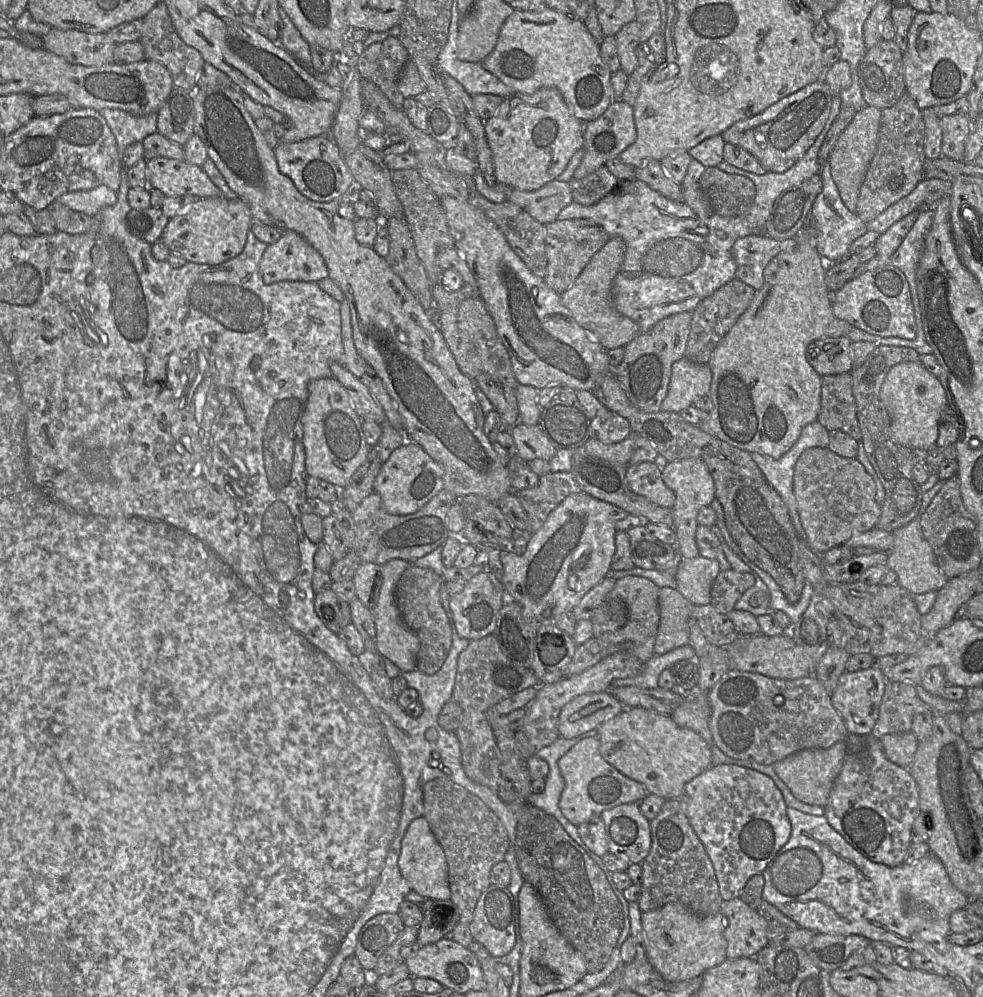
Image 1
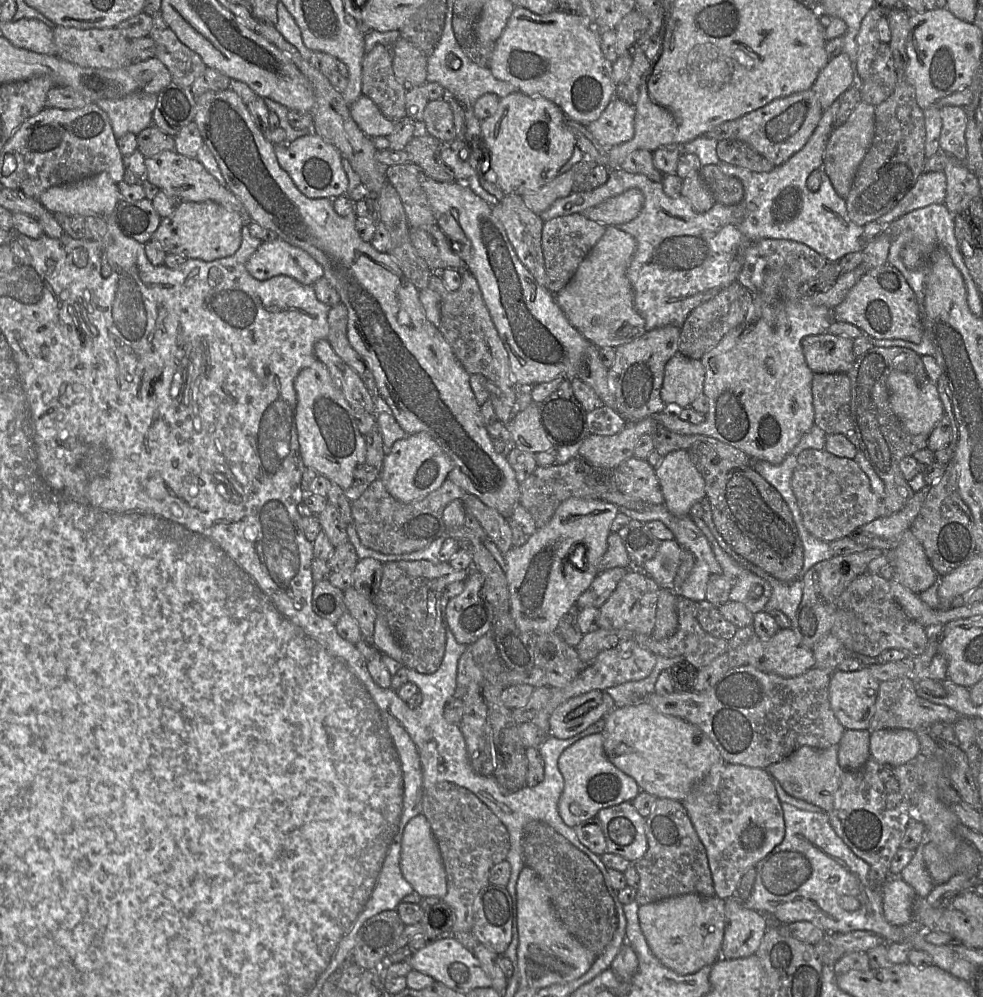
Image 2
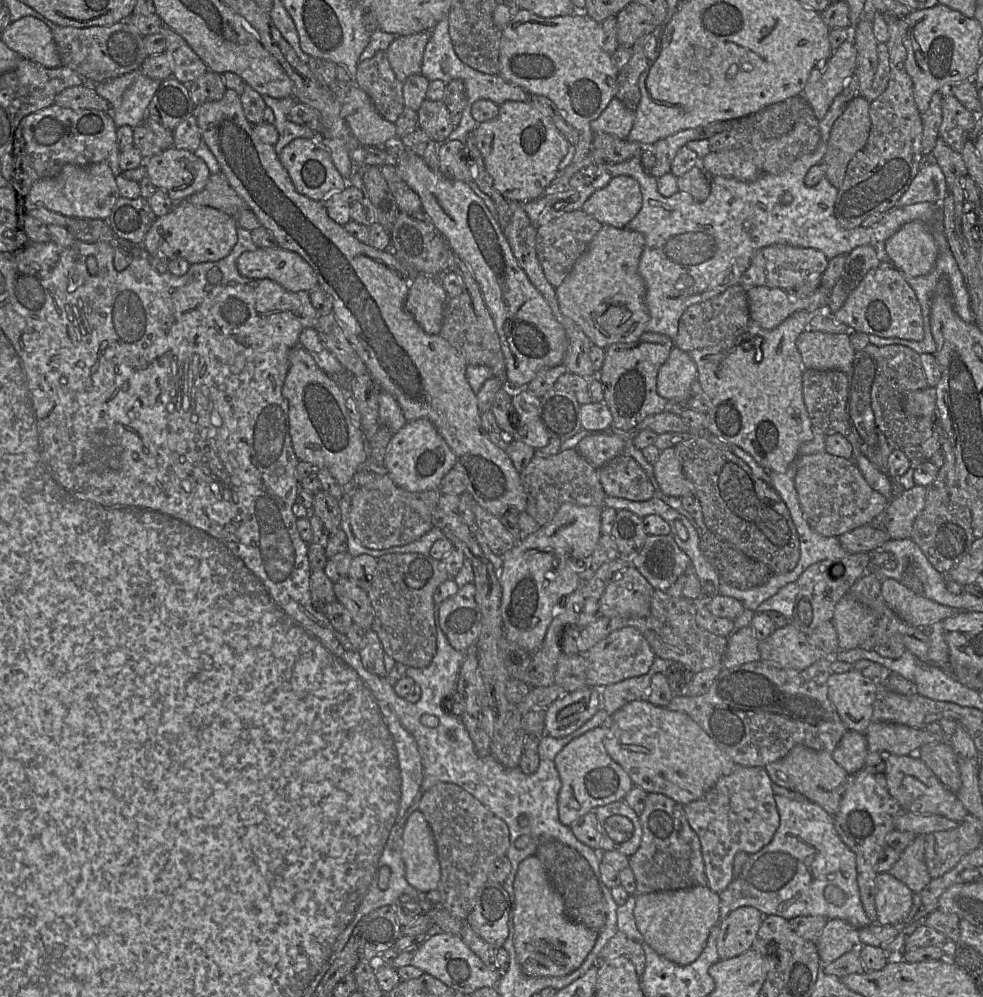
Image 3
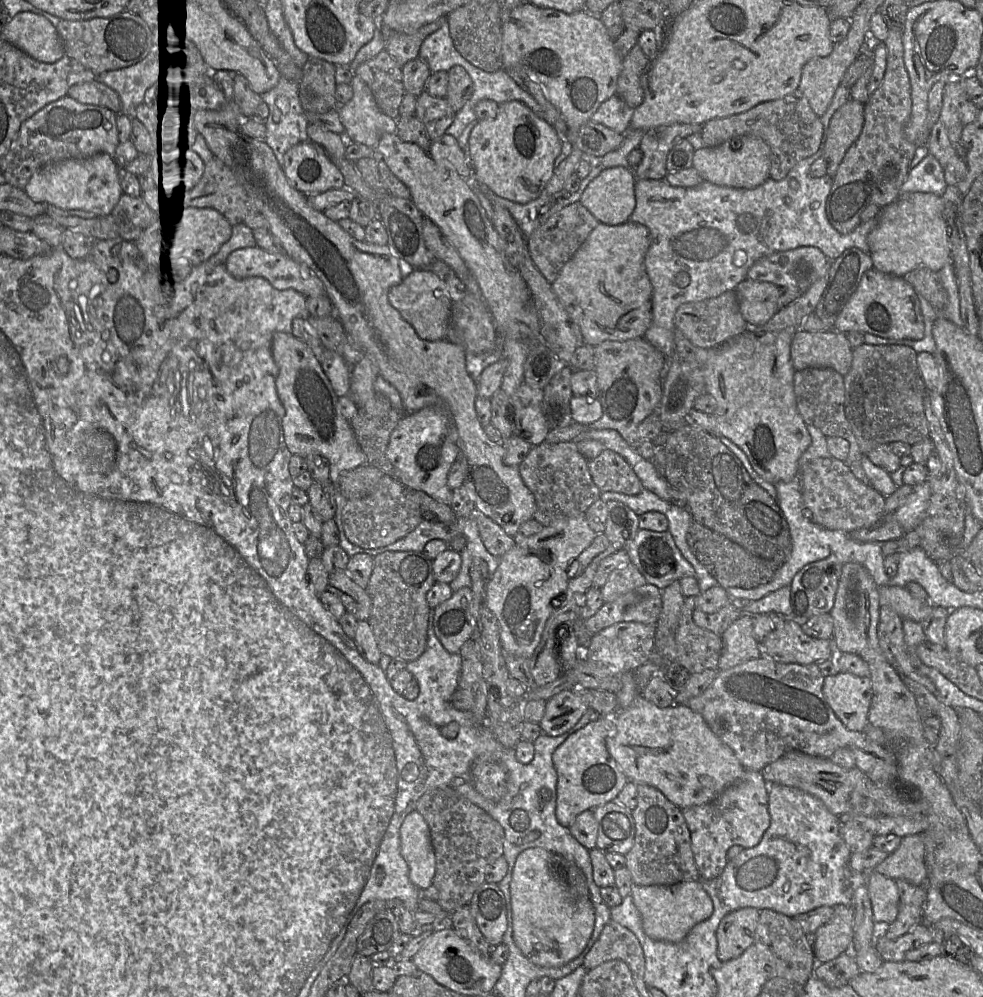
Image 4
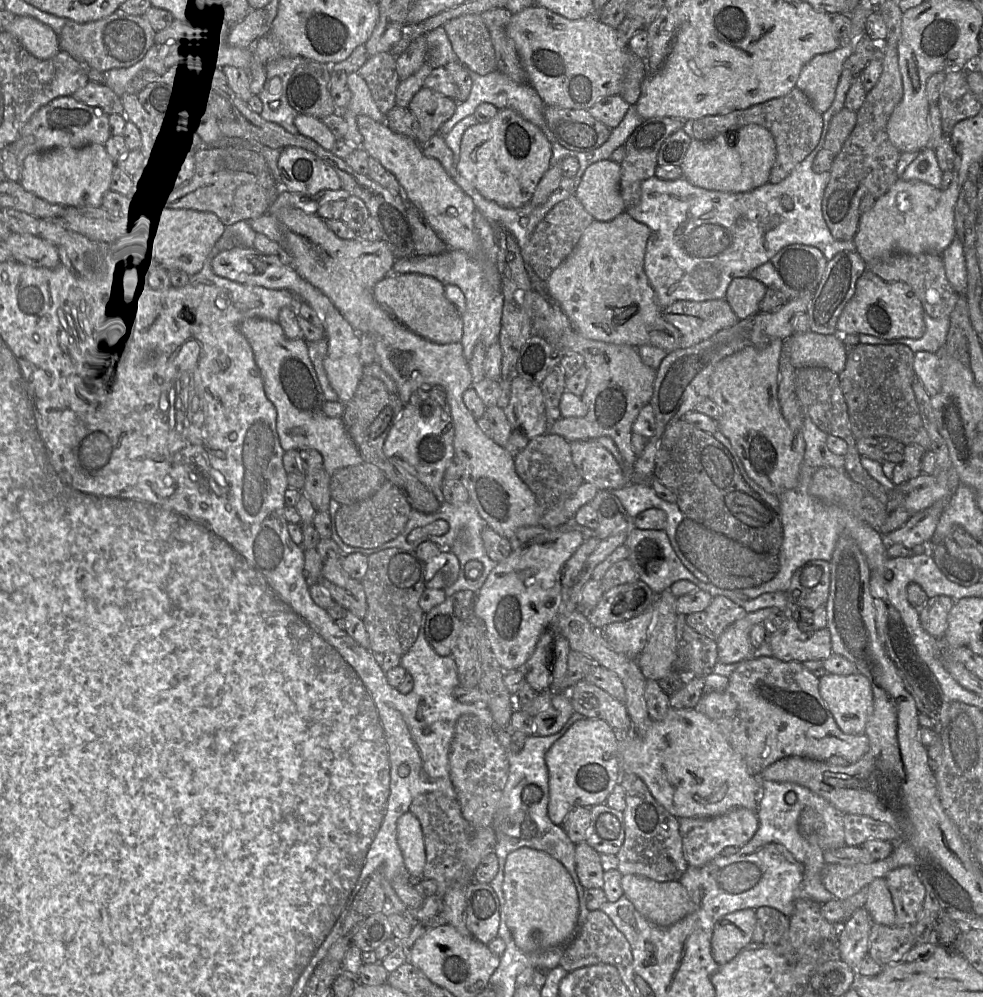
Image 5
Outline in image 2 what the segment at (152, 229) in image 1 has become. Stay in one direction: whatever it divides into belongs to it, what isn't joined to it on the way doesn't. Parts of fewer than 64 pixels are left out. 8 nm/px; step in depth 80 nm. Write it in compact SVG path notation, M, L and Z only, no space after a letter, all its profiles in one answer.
M146 198L139 201L121 199L107 217L112 217L126 236L142 244L152 240L162 220L152 202Z

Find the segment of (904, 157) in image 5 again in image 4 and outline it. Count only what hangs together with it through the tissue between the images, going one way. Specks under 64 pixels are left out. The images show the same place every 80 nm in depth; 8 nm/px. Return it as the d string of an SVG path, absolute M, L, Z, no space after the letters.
M918 146L901 194L924 192L942 196L946 186L944 169L939 161L929 153L927 146Z

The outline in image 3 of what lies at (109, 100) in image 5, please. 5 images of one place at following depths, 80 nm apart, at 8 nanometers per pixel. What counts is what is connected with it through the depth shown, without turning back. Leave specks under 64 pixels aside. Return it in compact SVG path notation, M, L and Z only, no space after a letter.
M93 84L64 89L56 95L54 104L71 109L97 109L111 114L109 102L96 92Z

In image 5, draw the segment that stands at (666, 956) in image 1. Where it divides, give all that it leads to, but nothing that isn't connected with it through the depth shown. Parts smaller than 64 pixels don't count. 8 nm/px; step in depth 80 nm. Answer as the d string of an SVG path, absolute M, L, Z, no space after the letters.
M626 874L621 878L621 886L636 910L658 926L671 926L695 909L686 888L679 881L659 882Z

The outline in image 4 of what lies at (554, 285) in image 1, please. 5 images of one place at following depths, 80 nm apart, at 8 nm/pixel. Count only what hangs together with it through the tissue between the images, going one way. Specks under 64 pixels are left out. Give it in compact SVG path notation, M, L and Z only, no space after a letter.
M580 202L572 203L540 225L526 239L530 257L546 281L552 284L563 266L573 257L599 221Z

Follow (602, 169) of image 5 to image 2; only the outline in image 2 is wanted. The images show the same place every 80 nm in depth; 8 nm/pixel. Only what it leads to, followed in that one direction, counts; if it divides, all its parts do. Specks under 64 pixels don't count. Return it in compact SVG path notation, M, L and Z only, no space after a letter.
M629 189L624 193L583 211L589 220L606 227L620 226L637 217L644 204L644 196L638 189Z

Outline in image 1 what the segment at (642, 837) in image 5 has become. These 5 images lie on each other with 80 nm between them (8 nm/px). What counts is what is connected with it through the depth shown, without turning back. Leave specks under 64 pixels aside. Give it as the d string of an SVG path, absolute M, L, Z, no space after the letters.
M667 799L657 816L650 820L651 848L641 862L642 881L638 905L641 911L658 909L670 902L677 902L687 907L698 916L708 916L720 912L723 902L720 896L715 871L702 842L694 832L680 799Z

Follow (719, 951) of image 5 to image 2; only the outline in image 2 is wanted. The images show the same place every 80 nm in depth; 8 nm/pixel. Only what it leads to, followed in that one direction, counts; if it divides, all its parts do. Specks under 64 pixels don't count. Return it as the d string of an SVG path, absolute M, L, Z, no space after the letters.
M737 895L724 899L725 926L721 957L736 959L756 953L767 929L764 914L744 906Z

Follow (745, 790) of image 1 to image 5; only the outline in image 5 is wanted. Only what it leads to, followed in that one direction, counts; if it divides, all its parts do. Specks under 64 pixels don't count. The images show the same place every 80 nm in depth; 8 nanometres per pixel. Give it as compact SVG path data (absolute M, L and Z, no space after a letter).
M735 808L717 817L678 818L683 853L689 865L700 867L721 855L728 846L742 847L755 835L759 820L756 810Z

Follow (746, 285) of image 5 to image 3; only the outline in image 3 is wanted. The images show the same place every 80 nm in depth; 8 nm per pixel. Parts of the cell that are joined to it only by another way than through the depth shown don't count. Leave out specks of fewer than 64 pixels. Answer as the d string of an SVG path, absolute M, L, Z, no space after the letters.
M820 286L814 294L798 297L780 288L747 288L750 319L761 328L773 329L796 311L824 310L830 292L831 289Z

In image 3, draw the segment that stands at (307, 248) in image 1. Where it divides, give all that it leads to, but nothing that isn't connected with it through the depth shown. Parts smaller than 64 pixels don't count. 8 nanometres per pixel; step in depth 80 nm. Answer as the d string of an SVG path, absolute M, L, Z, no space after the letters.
M280 247L243 252L237 259L237 269L242 276L270 279L292 292L310 294L320 287L312 267L299 254Z

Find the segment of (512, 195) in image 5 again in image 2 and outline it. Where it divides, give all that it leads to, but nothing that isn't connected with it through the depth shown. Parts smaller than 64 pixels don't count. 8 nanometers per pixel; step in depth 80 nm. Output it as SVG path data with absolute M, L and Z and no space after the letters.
M516 92L501 98L495 115L481 121L481 132L490 153L494 180L504 194L522 197L538 191L557 177L576 147L575 136L566 126L565 119L563 111L552 101Z

